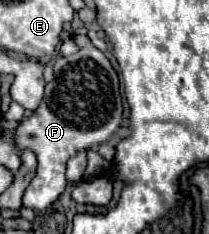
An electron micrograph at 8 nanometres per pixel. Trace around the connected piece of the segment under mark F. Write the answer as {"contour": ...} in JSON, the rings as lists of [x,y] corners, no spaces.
{"contour":[[[74,35],[80,51],[60,57],[54,63],[54,79],[46,83],[40,107],[28,121],[16,127],[16,147],[30,149],[38,157],[36,177],[24,193],[24,207],[34,211],[48,209],[66,189],[66,163],[80,149],[98,147],[112,137],[122,121],[122,97],[118,91],[118,75],[106,55],[96,49],[86,35]]]}

